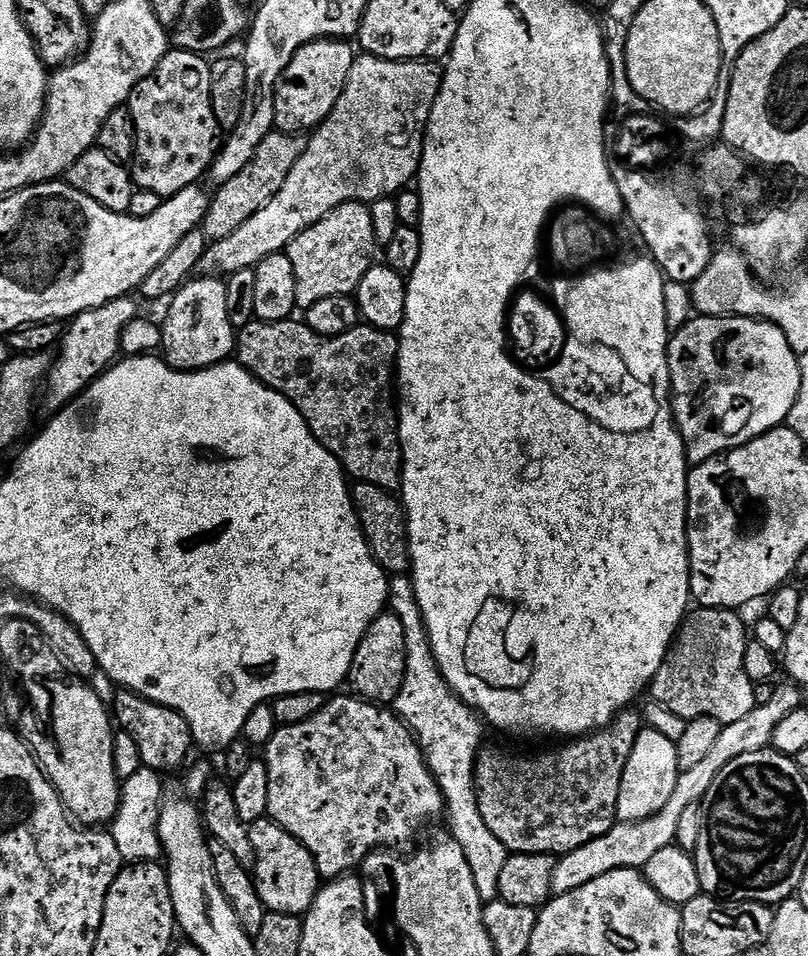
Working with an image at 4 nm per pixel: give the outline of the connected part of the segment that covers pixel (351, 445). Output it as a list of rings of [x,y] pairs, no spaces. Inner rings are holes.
[[[289,318],[273,324],[253,319],[236,333],[235,363],[241,364],[267,388],[273,388],[296,407],[310,426],[314,438],[343,466],[353,481],[373,484],[395,493],[400,487],[402,457],[398,412],[394,407],[394,361],[398,340],[393,333],[380,328],[357,326],[341,336],[314,334],[299,319]]]

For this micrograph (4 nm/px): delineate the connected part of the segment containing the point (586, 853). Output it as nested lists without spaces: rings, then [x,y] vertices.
[[[700,774],[680,775],[666,806],[662,806],[662,810],[658,810],[658,814],[654,814],[649,820],[640,820],[637,824],[618,822],[609,832],[602,834],[602,838],[594,838],[594,842],[586,842],[586,846],[578,846],[578,850],[559,857],[554,866],[553,893],[561,896],[570,890],[578,890],[578,886],[586,886],[586,882],[594,882],[594,878],[602,878],[602,874],[610,874],[614,870],[623,868],[642,870],[658,850],[672,846],[676,839],[678,822],[686,806],[700,804],[710,790],[712,776],[696,775]]]

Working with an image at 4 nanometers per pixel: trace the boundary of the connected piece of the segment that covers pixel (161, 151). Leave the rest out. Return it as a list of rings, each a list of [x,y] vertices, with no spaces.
[[[170,50],[158,62],[156,69],[134,86],[126,107],[136,135],[136,155],[130,161],[130,173],[137,189],[167,198],[199,185],[203,176],[205,179],[221,143],[222,133],[210,106],[210,64],[203,55],[187,50]]]

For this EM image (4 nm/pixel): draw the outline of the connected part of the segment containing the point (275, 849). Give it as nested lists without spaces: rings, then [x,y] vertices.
[[[271,818],[255,820],[248,825],[250,846],[254,846],[254,879],[258,898],[262,898],[265,909],[278,914],[290,914],[303,917],[312,908],[316,893],[322,887],[322,877],[310,850],[298,842],[282,826],[275,824]]]

